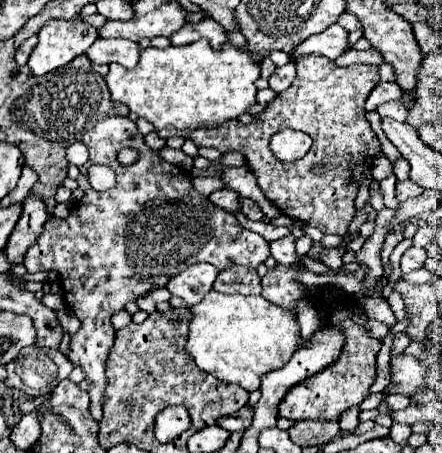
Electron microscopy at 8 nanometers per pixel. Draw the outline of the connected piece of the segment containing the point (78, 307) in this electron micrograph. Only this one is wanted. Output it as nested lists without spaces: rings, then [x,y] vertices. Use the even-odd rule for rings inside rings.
[[[122,116],[104,118],[82,136],[82,142],[88,146],[90,164],[108,166],[116,172],[116,186],[106,192],[96,192],[88,182],[88,164],[80,168],[82,176],[78,178],[78,184],[86,192],[84,198],[70,208],[68,218],[64,220],[50,218],[44,224],[42,236],[24,256],[24,266],[28,272],[56,270],[60,276],[64,298],[82,324],[80,330],[72,336],[72,344],[66,356],[70,358],[72,364],[82,366],[86,378],[92,380],[94,386],[88,390],[90,414],[96,420],[100,420],[104,408],[104,386],[108,384],[104,378],[104,362],[116,338],[114,328],[110,324],[112,314],[124,310],[124,306],[136,300],[140,294],[164,288],[168,284],[168,278],[174,278],[176,274],[180,274],[180,270],[186,270],[188,266],[196,264],[196,260],[208,262],[218,270],[224,270],[230,264],[244,264],[250,268],[258,268],[258,264],[262,264],[270,252],[268,252],[268,242],[260,234],[242,228],[234,214],[228,214],[226,210],[212,206],[212,202],[208,202],[206,196],[194,190],[190,176],[180,172],[178,166],[158,158],[156,152],[144,144],[142,134],[138,132],[136,124],[130,118],[122,118]],[[124,148],[138,150],[138,160],[130,166],[122,166],[118,162],[118,152]]]

